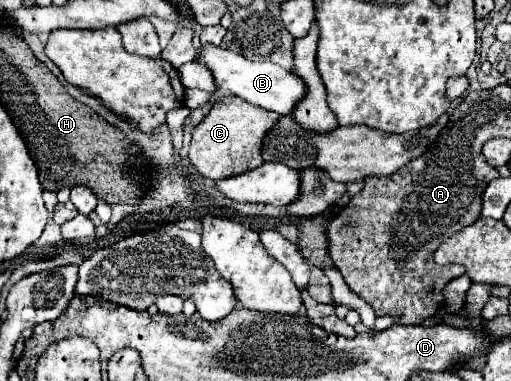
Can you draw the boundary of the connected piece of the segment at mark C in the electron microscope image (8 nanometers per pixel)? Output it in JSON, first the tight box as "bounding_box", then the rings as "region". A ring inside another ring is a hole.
{"bounding_box":[188,95,280,181],"region":[[[226,95],[216,99],[210,113],[192,129],[192,143],[188,151],[190,165],[204,177],[212,181],[228,179],[232,175],[242,175],[264,163],[260,155],[262,139],[274,121],[280,119],[278,113],[268,113],[236,95]]]}

